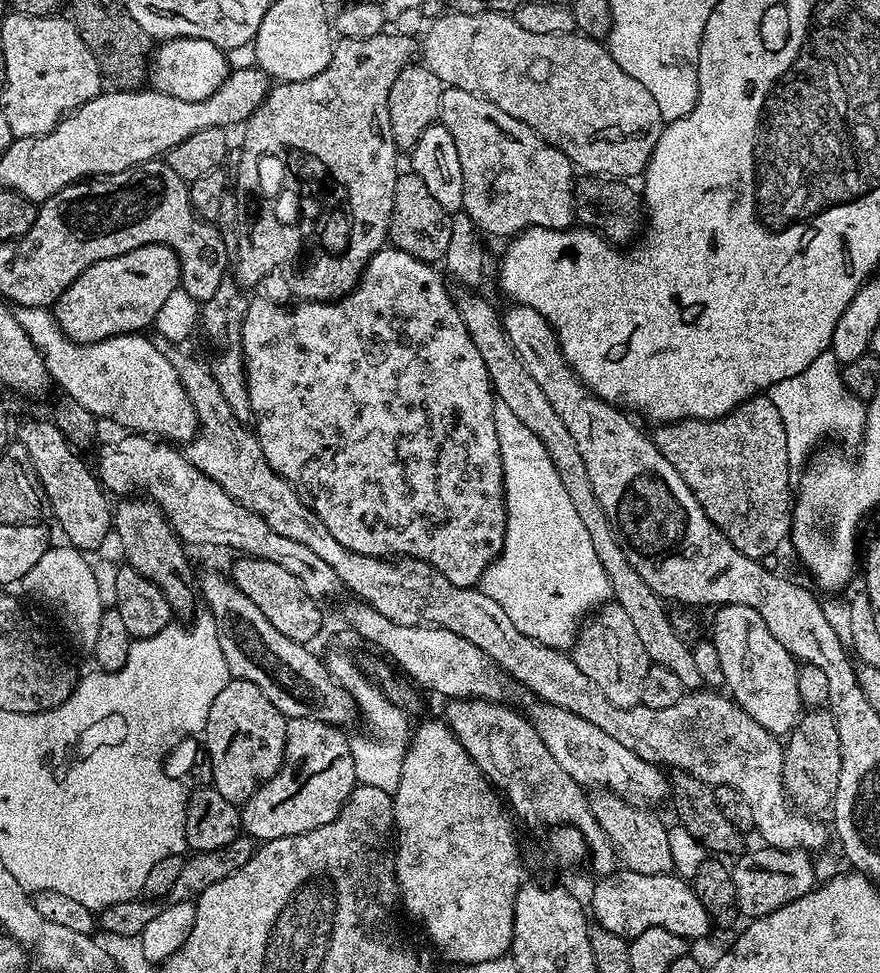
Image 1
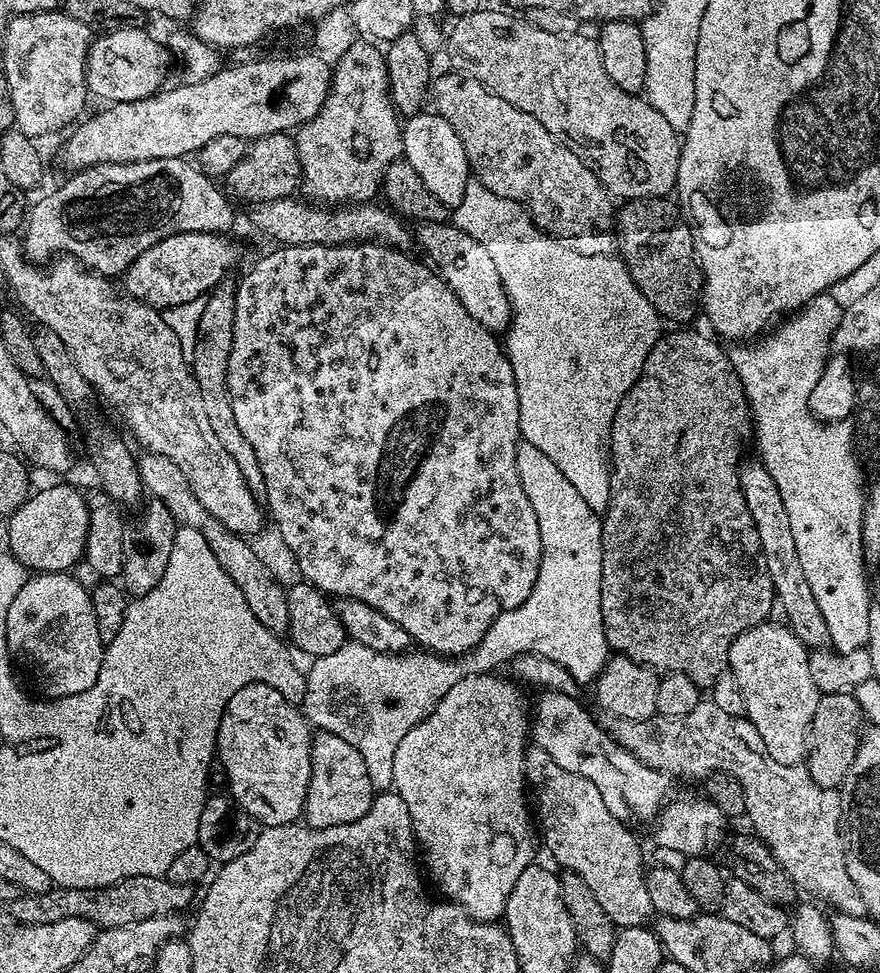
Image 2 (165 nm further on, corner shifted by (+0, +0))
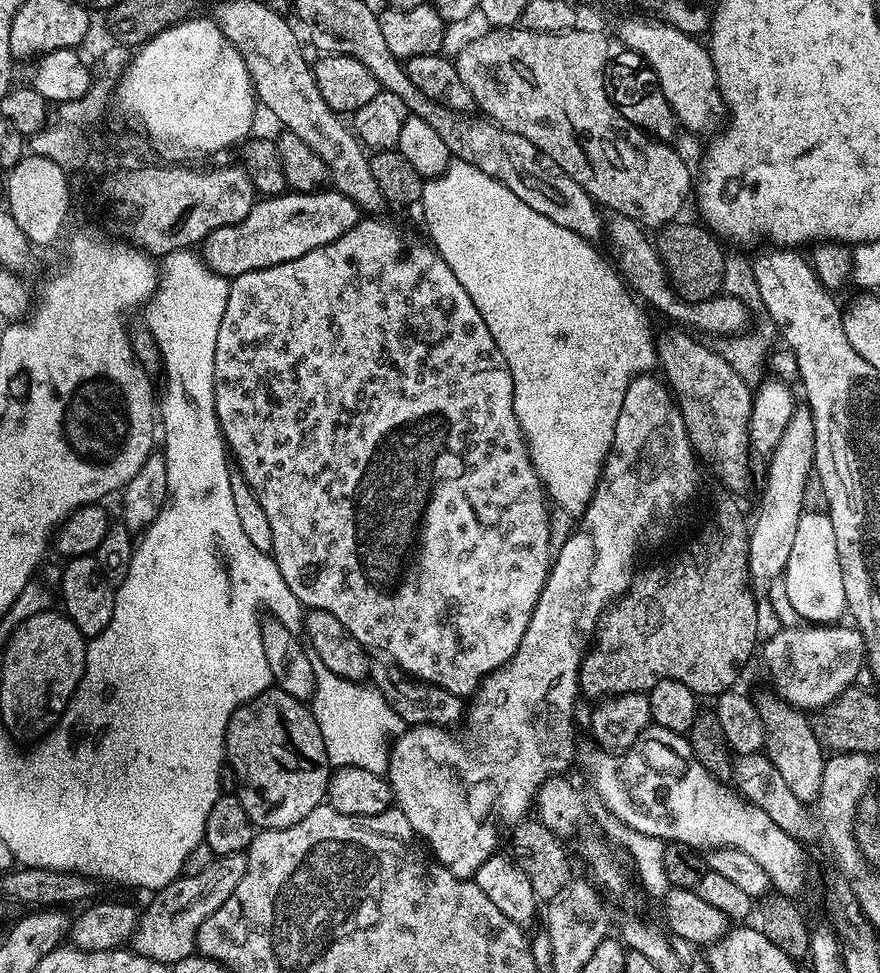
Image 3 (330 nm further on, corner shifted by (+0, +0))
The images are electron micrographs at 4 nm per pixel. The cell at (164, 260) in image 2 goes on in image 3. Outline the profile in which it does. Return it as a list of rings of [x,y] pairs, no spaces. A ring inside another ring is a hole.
[[[335,190],[285,194],[257,201],[236,223],[211,232],[202,242],[204,261],[218,275],[235,278],[250,270],[302,258],[302,254],[310,254],[310,250],[318,250],[342,238],[362,220],[359,206]]]

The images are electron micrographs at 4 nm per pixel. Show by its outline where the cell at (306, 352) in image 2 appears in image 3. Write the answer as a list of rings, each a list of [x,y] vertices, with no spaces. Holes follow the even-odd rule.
[[[366,218],[351,231],[334,242],[322,246],[318,250],[310,250],[310,254],[302,254],[302,258],[294,258],[290,262],[275,264],[269,268],[250,270],[246,274],[235,277],[228,286],[226,314],[222,314],[222,326],[218,326],[218,346],[214,350],[214,378],[216,379],[216,417],[220,428],[224,431],[225,445],[234,457],[235,467],[239,475],[249,484],[250,490],[257,496],[262,510],[266,512],[267,521],[273,531],[273,548],[271,555],[276,561],[282,578],[286,578],[286,586],[298,598],[305,609],[317,608],[326,614],[334,614],[354,638],[367,648],[369,653],[381,652],[395,667],[401,668],[409,676],[423,680],[425,684],[433,684],[436,688],[449,692],[454,696],[467,698],[475,693],[484,681],[501,668],[512,663],[522,646],[524,635],[532,625],[532,617],[540,602],[540,595],[548,582],[548,573],[554,563],[554,544],[552,548],[552,516],[548,513],[550,499],[544,489],[544,483],[532,465],[532,456],[528,453],[528,444],[524,440],[524,431],[518,426],[518,418],[514,414],[514,382],[510,374],[510,366],[506,366],[506,358],[502,358],[502,350],[494,342],[490,330],[486,330],[486,322],[482,322],[482,314],[478,314],[478,306],[470,302],[470,294],[462,290],[462,282],[454,278],[454,270],[446,266],[446,262],[431,243],[423,239],[404,237],[392,224],[383,224],[380,218]]]

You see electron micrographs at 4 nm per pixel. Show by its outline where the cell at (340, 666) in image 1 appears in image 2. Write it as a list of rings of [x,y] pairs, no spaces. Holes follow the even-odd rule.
[[[523,442],[516,446],[516,465],[518,466],[518,478],[522,482],[522,490],[526,494],[526,498],[530,498],[530,506],[534,506],[534,518],[538,518],[538,530],[542,542],[542,554],[540,555],[540,565],[538,566],[538,578],[534,582],[534,588],[530,590],[530,598],[526,598],[519,606],[509,612],[503,612],[494,618],[494,622],[490,626],[490,630],[486,630],[486,634],[482,638],[482,642],[468,651],[466,654],[457,657],[439,656],[436,653],[427,650],[410,650],[406,653],[384,653],[370,650],[369,647],[352,641],[346,642],[342,647],[324,656],[317,657],[307,669],[305,675],[305,690],[302,697],[302,711],[305,719],[319,731],[334,734],[336,737],[342,738],[344,742],[348,742],[350,746],[354,746],[362,755],[363,762],[366,763],[367,773],[370,775],[370,782],[375,791],[389,791],[393,787],[393,770],[394,770],[394,753],[398,750],[398,745],[402,742],[402,738],[406,736],[414,728],[429,716],[437,706],[438,702],[450,692],[450,687],[460,682],[466,677],[476,677],[491,675],[495,668],[495,664],[507,665],[516,659],[517,656],[531,654],[534,656],[545,656],[547,660],[553,660],[554,663],[562,665],[572,677],[576,679],[577,685],[591,685],[597,679],[597,676],[604,671],[605,664],[610,659],[610,649],[608,647],[608,639],[604,633],[604,623],[602,622],[602,530],[600,529],[601,517],[590,510],[590,506],[586,506],[586,502],[582,502],[582,498],[578,495],[578,490],[574,490],[574,486],[570,486],[570,482],[566,482],[562,472],[558,470],[558,466],[554,466],[554,462],[550,462],[550,458],[546,458],[546,454],[542,454],[540,450],[533,444],[525,444]]]

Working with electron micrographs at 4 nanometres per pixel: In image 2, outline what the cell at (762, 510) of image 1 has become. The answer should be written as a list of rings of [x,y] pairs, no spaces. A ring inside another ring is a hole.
[[[688,330],[672,331],[676,332],[670,333],[669,336],[668,333],[661,335],[660,342],[654,346],[654,350],[650,350],[650,354],[644,363],[642,374],[634,382],[634,386],[630,388],[626,394],[626,398],[622,398],[622,402],[614,414],[612,435],[610,437],[610,479],[612,481],[612,497],[608,503],[608,511],[600,522],[600,529],[602,530],[602,622],[604,623],[604,633],[608,639],[608,647],[613,653],[624,656],[626,659],[634,661],[634,663],[651,668],[657,674],[667,674],[669,672],[686,674],[686,678],[690,678],[698,685],[711,686],[718,676],[727,669],[730,646],[734,642],[734,638],[738,638],[738,634],[742,634],[754,626],[765,623],[765,621],[771,617],[768,615],[771,614],[772,608],[774,612],[774,597],[772,594],[770,574],[764,565],[764,556],[760,553],[760,539],[758,538],[756,523],[750,514],[750,510],[746,510],[746,502],[744,501],[744,495],[740,489],[740,469],[742,467],[740,455],[744,452],[744,443],[746,443],[747,440],[749,443],[750,437],[754,432],[752,414],[748,407],[748,399],[742,390],[738,374],[732,369],[732,363],[728,361],[728,352],[725,351],[725,349],[720,349],[719,346],[715,344],[717,341],[713,339],[711,335],[708,335],[708,337],[703,336],[700,332],[684,332]]]

